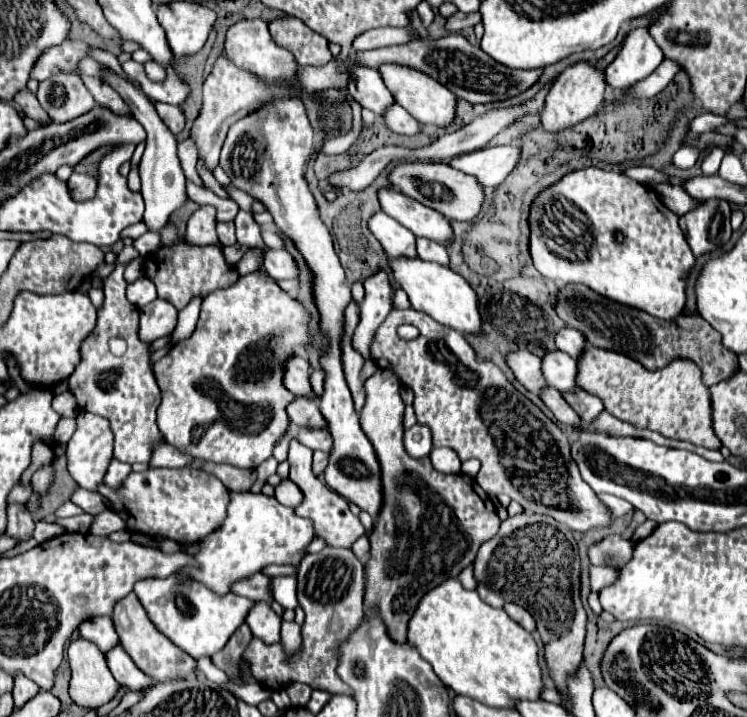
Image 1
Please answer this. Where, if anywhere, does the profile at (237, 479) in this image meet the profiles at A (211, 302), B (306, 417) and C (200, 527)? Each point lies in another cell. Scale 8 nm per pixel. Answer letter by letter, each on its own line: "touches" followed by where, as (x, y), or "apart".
A: touches (231, 465)
B: apart
C: touches (217, 478)

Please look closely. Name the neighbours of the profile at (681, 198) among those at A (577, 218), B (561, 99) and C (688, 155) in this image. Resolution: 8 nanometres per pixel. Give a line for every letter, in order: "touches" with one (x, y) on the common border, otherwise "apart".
A: touches (665, 203)
B: apart
C: apart

